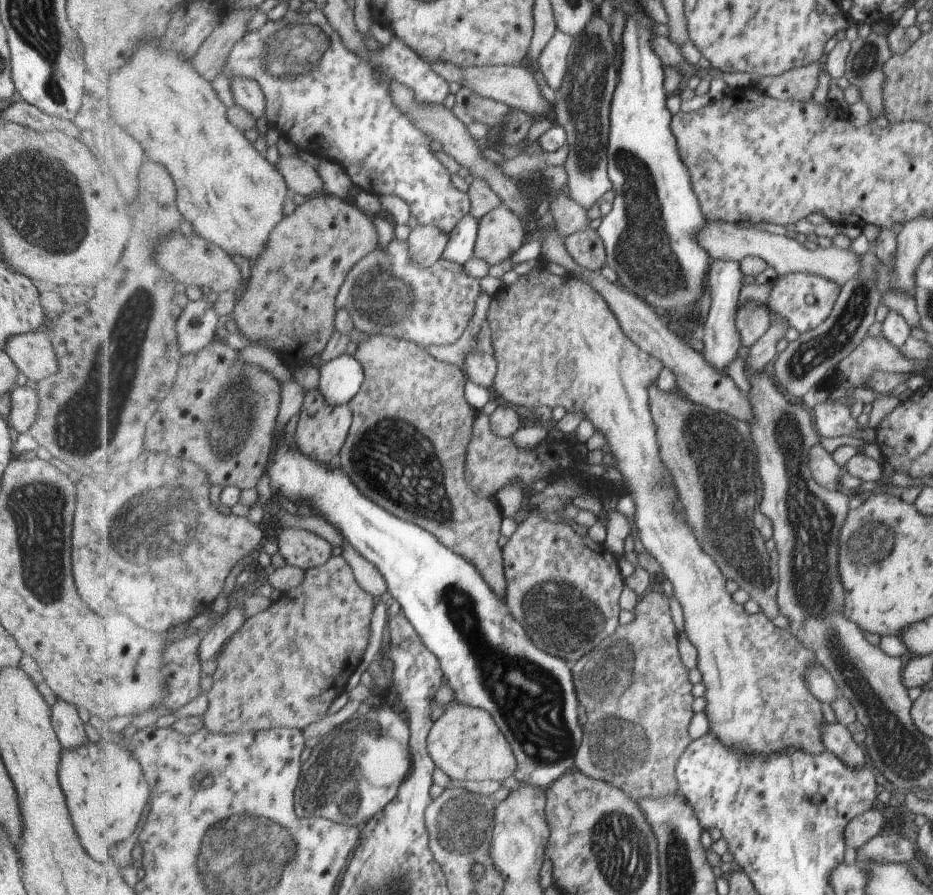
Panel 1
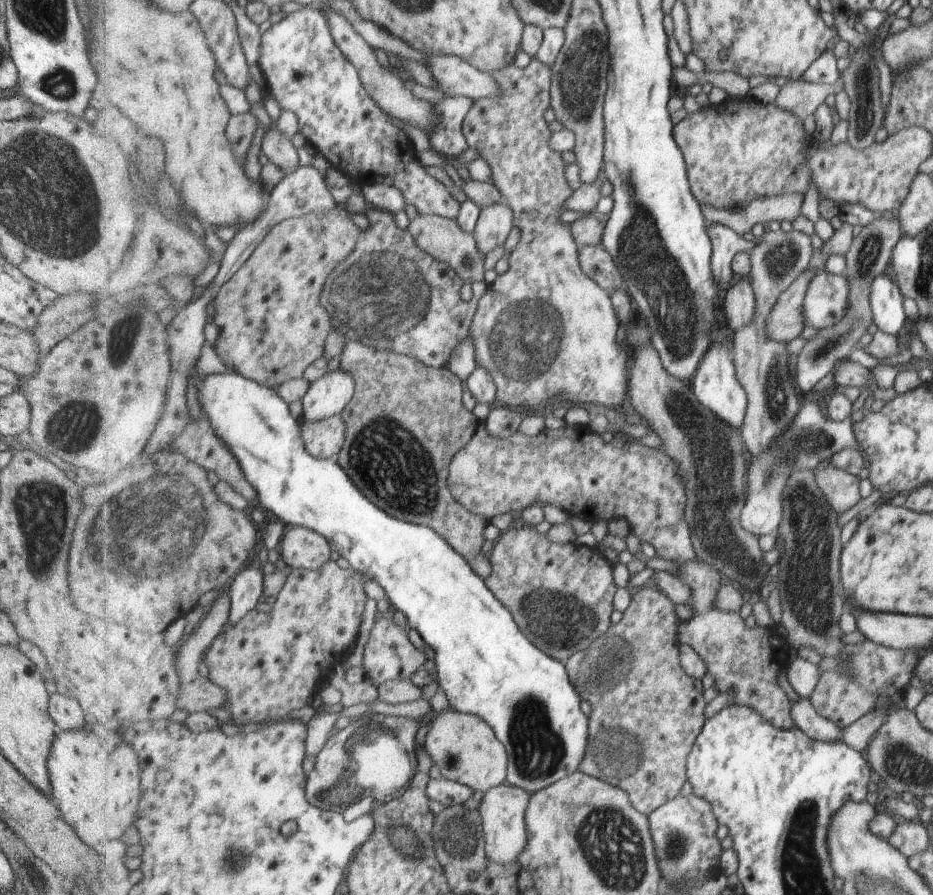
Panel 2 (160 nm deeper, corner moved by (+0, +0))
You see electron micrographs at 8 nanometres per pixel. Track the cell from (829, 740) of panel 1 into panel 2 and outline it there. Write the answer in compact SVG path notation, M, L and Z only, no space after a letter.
M799 697L791 702L791 718L795 726L804 731L810 739L822 741L836 741L843 736L841 728L821 714L817 714L808 699Z

